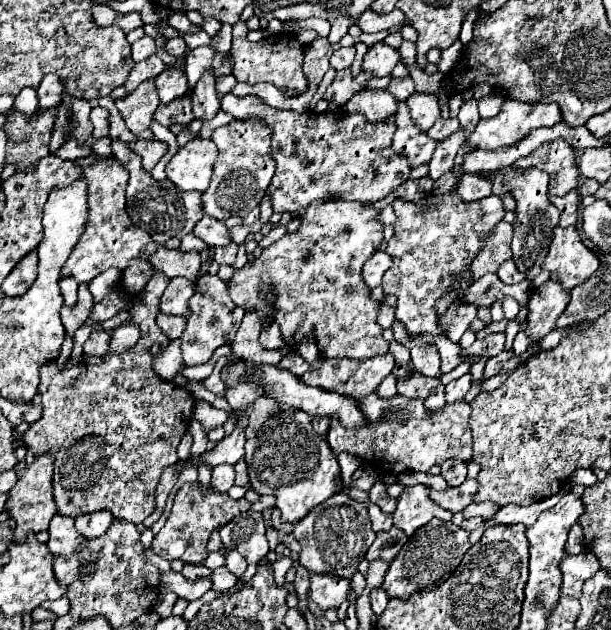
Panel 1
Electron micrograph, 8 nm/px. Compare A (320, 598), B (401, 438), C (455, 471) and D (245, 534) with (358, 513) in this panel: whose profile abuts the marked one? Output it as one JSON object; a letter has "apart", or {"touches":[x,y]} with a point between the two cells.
{"A":{"touches":[330,574]},"B":"apart","C":"apart","D":"apart"}

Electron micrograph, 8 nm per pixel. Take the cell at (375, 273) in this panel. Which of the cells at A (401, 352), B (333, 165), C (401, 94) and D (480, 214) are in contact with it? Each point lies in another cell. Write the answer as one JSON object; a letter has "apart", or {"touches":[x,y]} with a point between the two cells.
{"A":"apart","B":"apart","C":"apart","D":{"touches":[388,267]}}

